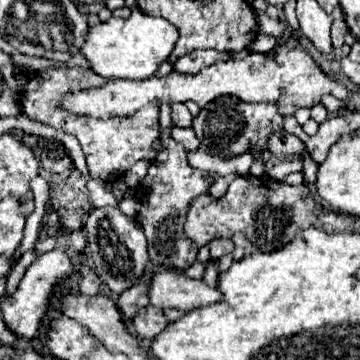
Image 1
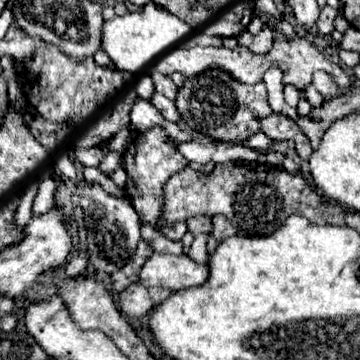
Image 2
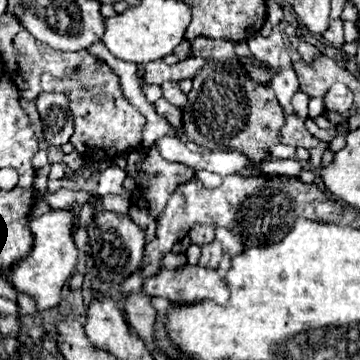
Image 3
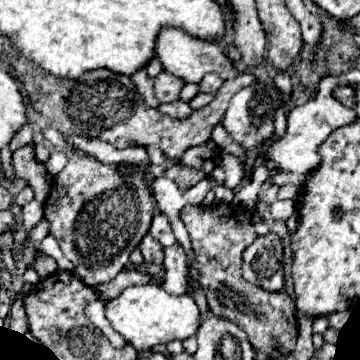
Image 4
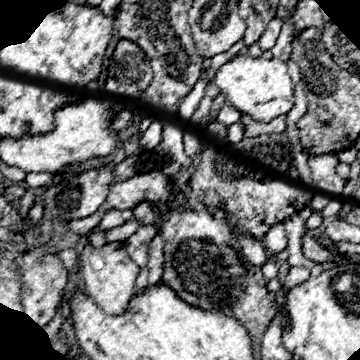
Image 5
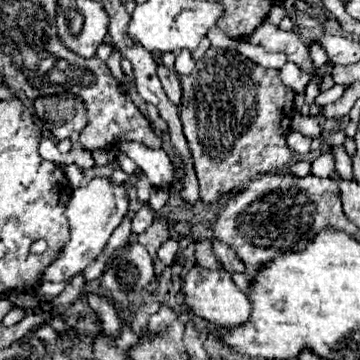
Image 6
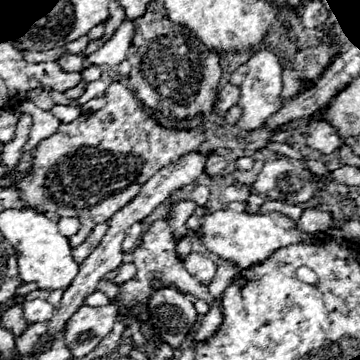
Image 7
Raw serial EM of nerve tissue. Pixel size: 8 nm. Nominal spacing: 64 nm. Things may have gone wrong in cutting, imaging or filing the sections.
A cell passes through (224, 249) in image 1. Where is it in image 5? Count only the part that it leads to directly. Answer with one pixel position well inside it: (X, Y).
(143, 213)

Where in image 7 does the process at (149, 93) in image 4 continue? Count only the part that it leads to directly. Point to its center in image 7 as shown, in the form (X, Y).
(228, 96)

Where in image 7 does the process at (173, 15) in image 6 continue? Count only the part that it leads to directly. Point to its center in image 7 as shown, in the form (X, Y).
(46, 258)

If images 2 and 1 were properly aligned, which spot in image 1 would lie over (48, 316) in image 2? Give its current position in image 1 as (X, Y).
(79, 345)

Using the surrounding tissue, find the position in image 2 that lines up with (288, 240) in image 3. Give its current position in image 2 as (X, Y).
(284, 237)

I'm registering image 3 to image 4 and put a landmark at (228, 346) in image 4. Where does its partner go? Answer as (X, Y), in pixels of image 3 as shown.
(71, 26)

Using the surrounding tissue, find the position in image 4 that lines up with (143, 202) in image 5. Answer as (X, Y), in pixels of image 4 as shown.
(189, 122)

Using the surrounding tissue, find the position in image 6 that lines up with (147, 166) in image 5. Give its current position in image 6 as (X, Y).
(156, 200)

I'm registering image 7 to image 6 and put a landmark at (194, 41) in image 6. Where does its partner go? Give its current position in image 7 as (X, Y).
(49, 228)

